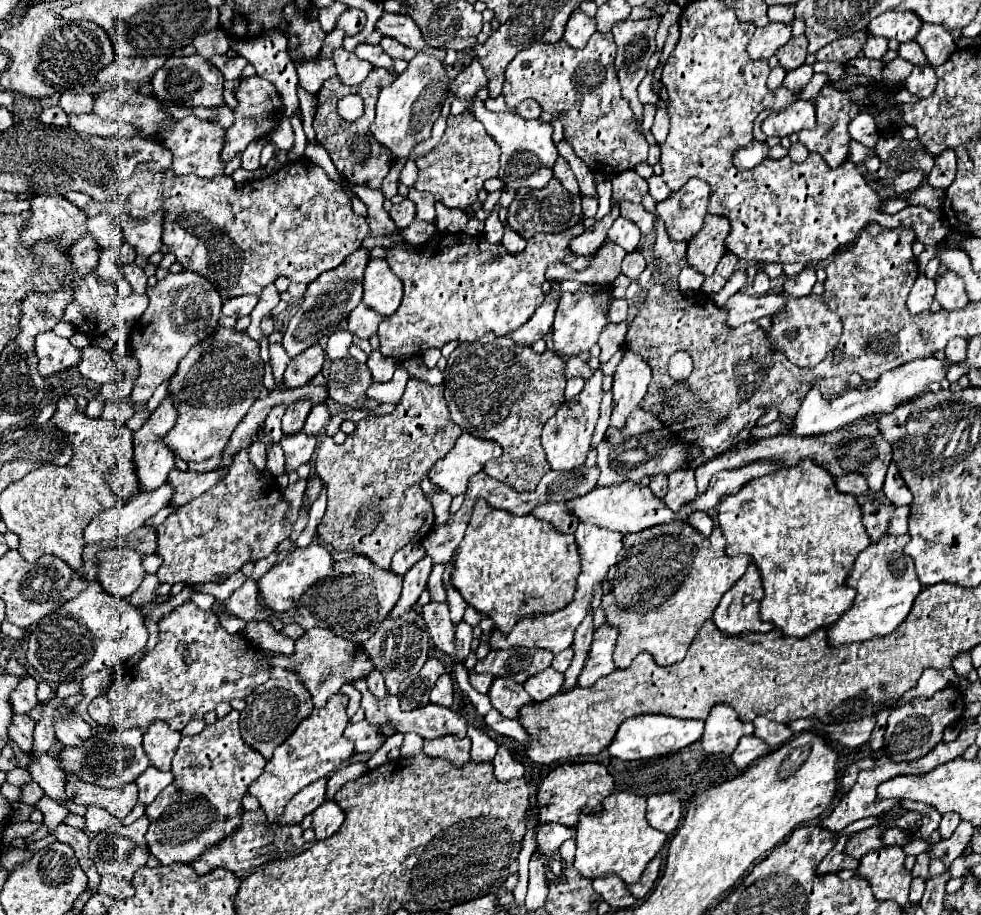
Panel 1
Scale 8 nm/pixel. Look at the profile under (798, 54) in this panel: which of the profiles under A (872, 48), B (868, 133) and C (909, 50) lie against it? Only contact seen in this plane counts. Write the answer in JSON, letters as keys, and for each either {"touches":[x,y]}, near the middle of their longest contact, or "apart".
{"A":"apart","B":"apart","C":"apart"}

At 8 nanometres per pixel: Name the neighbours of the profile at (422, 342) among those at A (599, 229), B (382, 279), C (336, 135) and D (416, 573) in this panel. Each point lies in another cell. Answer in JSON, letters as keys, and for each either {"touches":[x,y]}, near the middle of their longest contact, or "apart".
{"A":{"touches":[578,253]},"B":{"touches":[402,287]},"C":{"touches":[365,186]},"D":"apart"}

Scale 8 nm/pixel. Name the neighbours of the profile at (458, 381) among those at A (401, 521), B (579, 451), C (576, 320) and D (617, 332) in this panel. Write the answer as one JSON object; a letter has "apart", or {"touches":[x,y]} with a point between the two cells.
{"A":{"touches":[449,410]},"B":{"touches":[541,434]},"C":{"touches":[557,354]},"D":"apart"}

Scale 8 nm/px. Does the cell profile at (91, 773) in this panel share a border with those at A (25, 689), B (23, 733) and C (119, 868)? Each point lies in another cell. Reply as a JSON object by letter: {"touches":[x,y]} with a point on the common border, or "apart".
{"A":"apart","B":"apart","C":"apart"}

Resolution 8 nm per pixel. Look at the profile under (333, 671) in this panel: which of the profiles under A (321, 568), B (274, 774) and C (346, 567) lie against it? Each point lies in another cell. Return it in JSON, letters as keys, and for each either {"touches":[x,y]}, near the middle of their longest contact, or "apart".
{"A":"apart","B":{"touches":[327,700]},"C":{"touches":[334,634]}}

